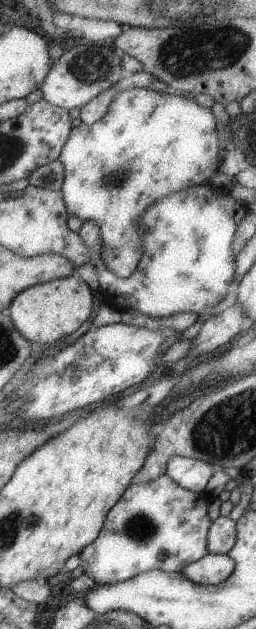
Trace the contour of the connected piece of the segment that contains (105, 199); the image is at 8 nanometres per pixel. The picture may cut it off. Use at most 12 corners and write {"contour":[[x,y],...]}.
{"contour":[[116,93],[59,157],[69,215],[128,278],[138,227],[220,171],[219,123],[188,96]]}

